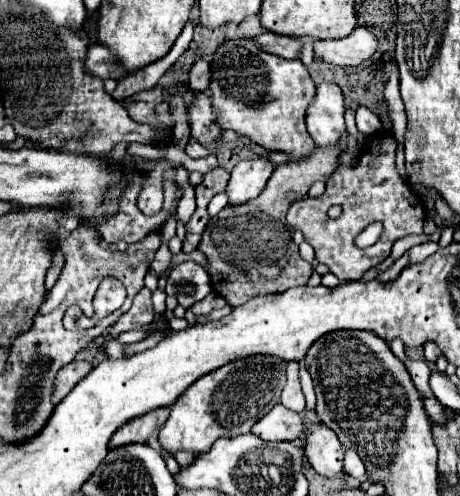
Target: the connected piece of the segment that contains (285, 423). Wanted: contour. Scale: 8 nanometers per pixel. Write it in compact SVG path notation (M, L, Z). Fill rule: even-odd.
M276 404L258 424L254 424L252 434L266 442L292 442L302 434L304 426L296 412Z

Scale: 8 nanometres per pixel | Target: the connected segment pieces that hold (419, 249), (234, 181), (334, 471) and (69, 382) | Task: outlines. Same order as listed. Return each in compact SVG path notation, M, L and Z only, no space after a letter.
M428 240L428 242L420 244L420 246L414 246L410 250L410 262L422 262L428 256L432 256L436 250L438 250L438 242L432 242L432 240Z
M254 158L254 160L238 162L234 166L234 170L230 174L230 182L226 186L230 204L238 206L238 204L244 204L244 202L256 198L264 190L274 168L276 166L268 158Z
M312 424L306 428L304 440L304 456L310 466L326 478L334 478L342 474L342 454L344 446L338 436L324 424Z
M70 362L66 364L56 380L54 380L54 392L52 392L52 402L58 404L88 372L92 370L92 364L90 362Z

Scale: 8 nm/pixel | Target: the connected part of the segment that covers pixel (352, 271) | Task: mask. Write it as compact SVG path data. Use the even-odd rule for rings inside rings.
M376 136L372 140L366 142L366 146L362 148L360 152L360 158L354 166L340 166L336 168L336 172L330 176L330 180L326 182L326 190L320 198L306 198L302 202L294 202L288 210L288 224L294 228L294 230L300 230L304 234L304 240L316 250L316 260L320 264L326 264L328 270L342 282L346 280L360 280L362 274L366 270L370 270L372 266L384 262L388 256L390 256L390 250L392 250L392 244L402 238L402 236L408 236L408 234L422 234L422 224L424 224L424 218L426 218L426 208L424 204L420 202L420 198L414 194L414 190L404 182L404 178L398 174L396 166L394 166L394 158L396 158L396 140L390 138L390 136ZM330 206L342 206L342 214L338 218L328 218L326 210ZM374 222L382 222L384 224L384 230L378 238L378 242L370 248L356 248L354 246L354 238L364 230L368 228L370 224Z

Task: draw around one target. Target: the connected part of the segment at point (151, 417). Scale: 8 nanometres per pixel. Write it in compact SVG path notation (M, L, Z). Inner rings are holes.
M156 408L154 412L146 412L146 416L136 416L118 432L114 432L110 440L110 448L116 448L120 444L132 444L132 442L146 442L146 438L154 432L156 426L162 426L166 418L170 416L170 408Z

